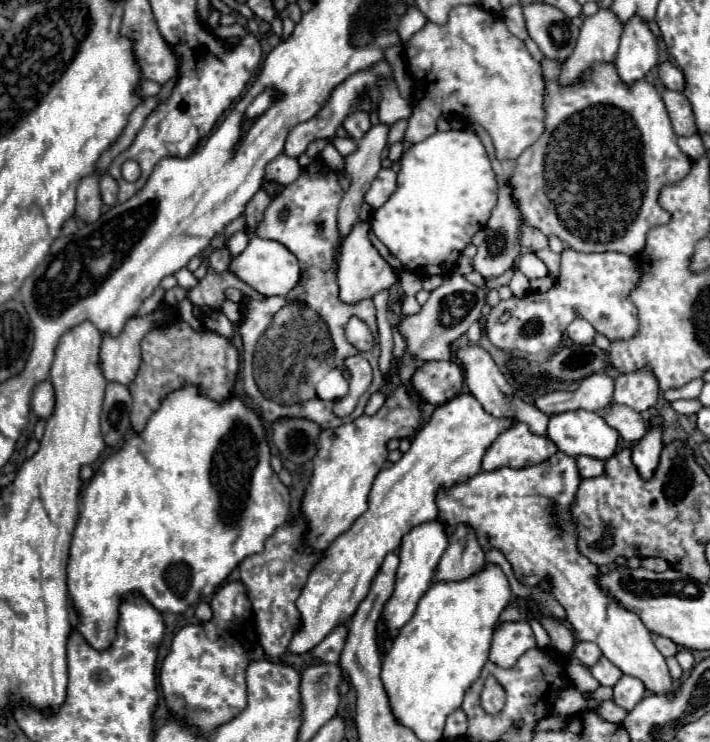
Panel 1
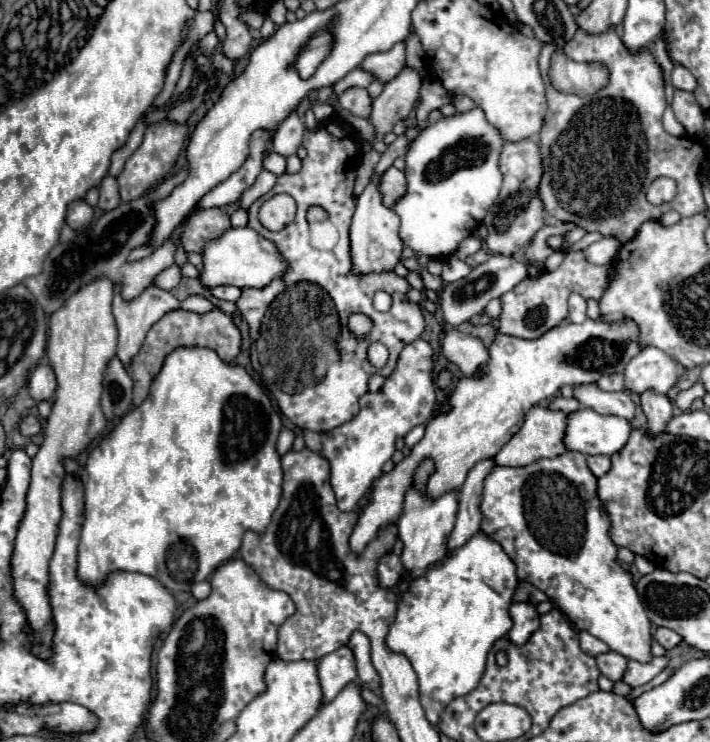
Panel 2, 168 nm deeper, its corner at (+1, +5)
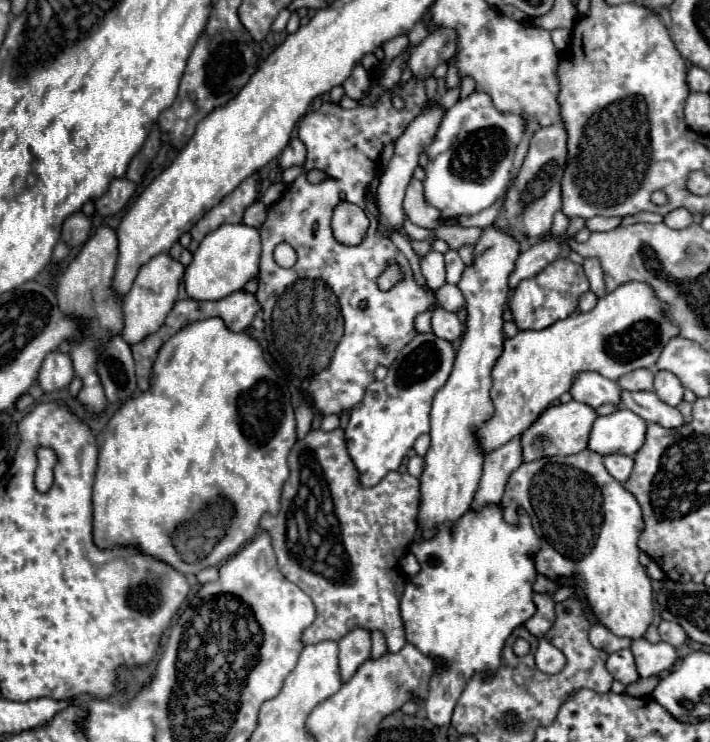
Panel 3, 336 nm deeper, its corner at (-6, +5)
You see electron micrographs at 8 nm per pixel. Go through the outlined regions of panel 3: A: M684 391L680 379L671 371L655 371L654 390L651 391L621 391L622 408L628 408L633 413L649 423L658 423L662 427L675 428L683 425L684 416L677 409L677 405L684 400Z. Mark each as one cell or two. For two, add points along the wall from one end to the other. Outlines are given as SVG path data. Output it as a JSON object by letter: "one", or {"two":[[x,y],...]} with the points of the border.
{"A":{"two":[[654,390],[662,401],[676,406]]}}

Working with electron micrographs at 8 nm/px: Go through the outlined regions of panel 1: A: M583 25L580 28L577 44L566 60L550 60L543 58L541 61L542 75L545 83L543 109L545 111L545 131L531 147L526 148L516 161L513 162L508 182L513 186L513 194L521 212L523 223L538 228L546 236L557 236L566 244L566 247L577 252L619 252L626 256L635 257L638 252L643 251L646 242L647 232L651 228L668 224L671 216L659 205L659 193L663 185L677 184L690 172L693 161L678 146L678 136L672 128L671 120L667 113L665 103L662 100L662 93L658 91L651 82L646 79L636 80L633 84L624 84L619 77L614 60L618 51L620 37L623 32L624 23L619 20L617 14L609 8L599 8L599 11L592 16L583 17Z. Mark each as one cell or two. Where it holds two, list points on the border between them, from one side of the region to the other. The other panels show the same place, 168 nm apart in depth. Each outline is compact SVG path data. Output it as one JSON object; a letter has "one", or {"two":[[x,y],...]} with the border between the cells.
{"A":{"two":[[564,60],[558,77],[563,84],[571,83],[587,73],[595,61],[613,62]]}}

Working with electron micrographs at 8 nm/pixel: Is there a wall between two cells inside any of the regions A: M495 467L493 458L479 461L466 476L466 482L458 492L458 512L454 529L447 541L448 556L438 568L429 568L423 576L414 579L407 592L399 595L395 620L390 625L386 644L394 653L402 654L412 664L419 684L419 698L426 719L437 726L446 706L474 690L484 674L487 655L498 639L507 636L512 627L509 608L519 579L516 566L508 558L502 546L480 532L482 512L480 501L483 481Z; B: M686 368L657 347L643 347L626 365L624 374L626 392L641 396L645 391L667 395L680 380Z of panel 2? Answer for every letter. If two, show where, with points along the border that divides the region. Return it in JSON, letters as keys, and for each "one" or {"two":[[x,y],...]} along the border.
{"A":{"two":[[479,532],[476,532],[464,544],[456,547],[448,555]]},"B":"one"}

